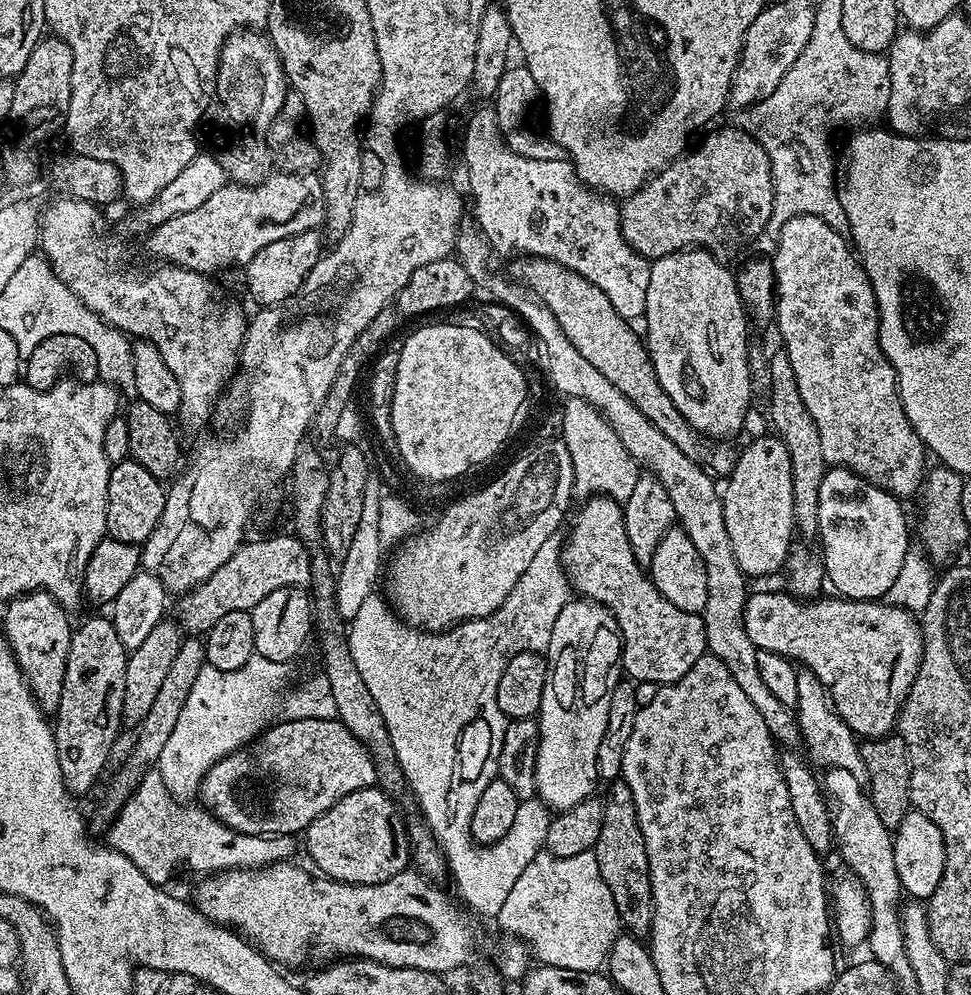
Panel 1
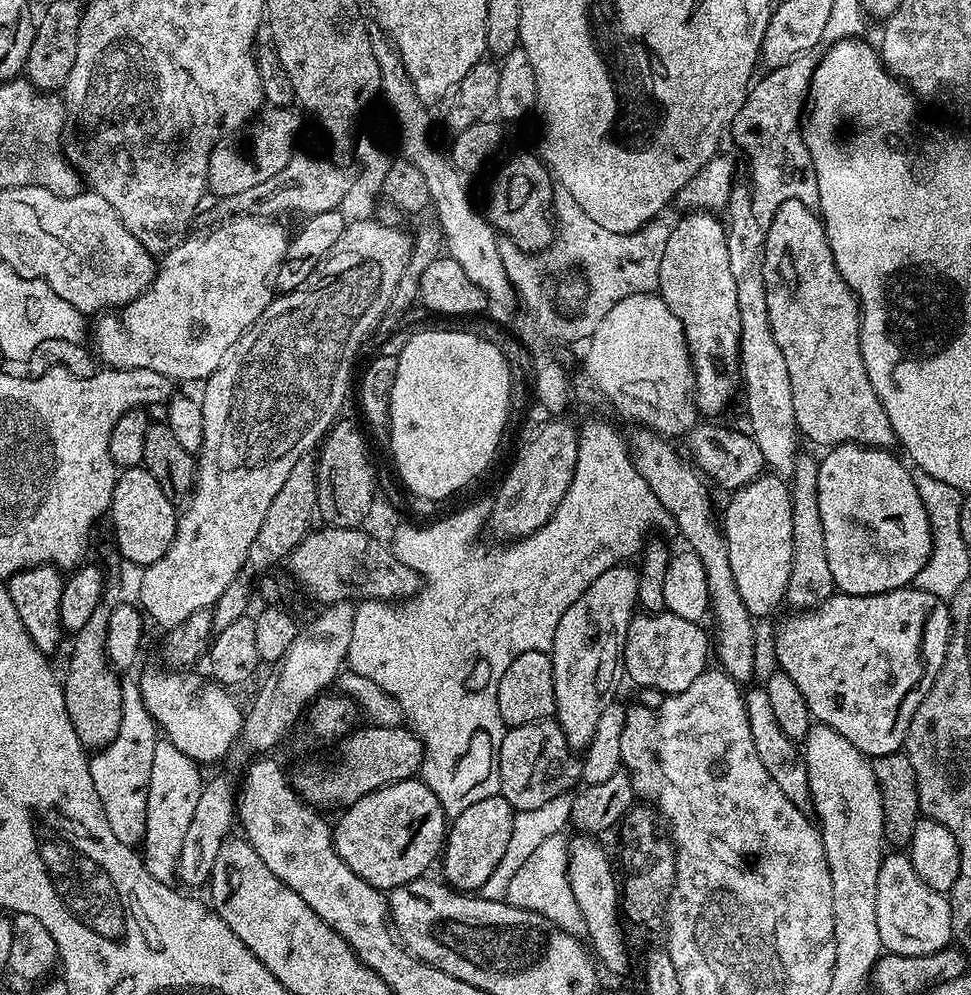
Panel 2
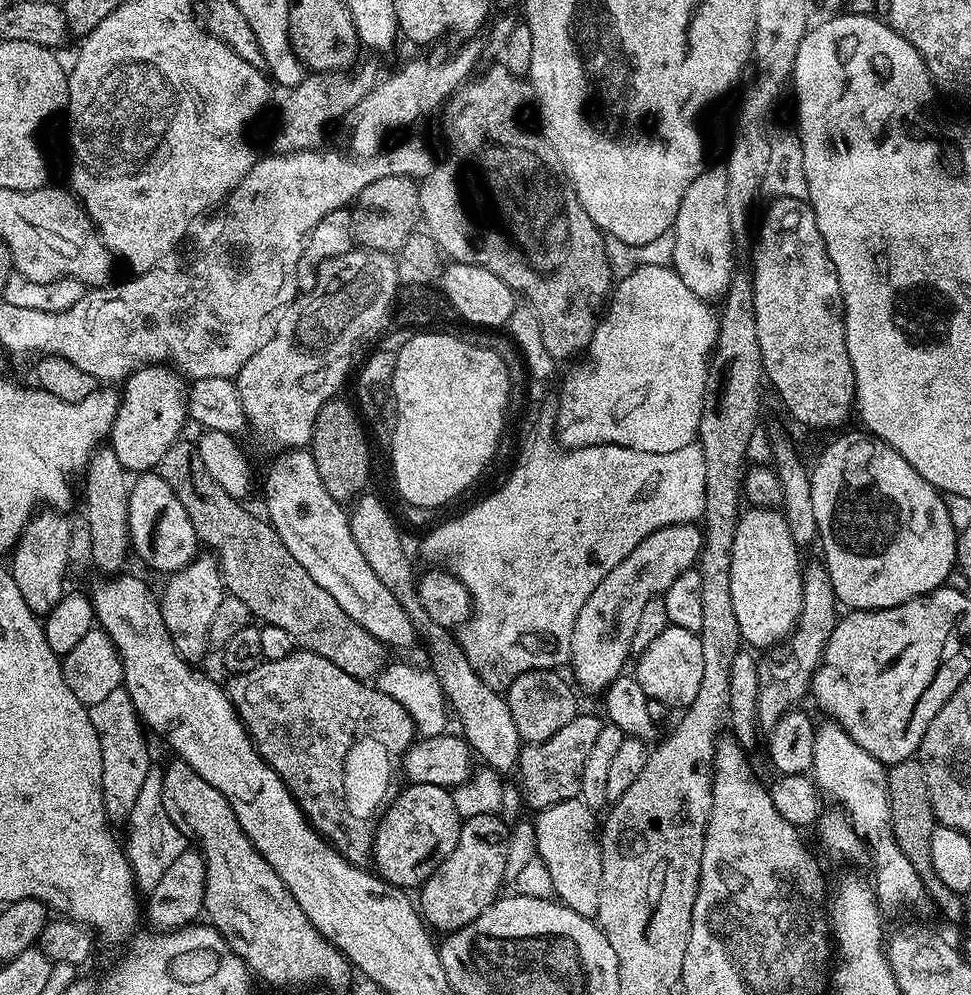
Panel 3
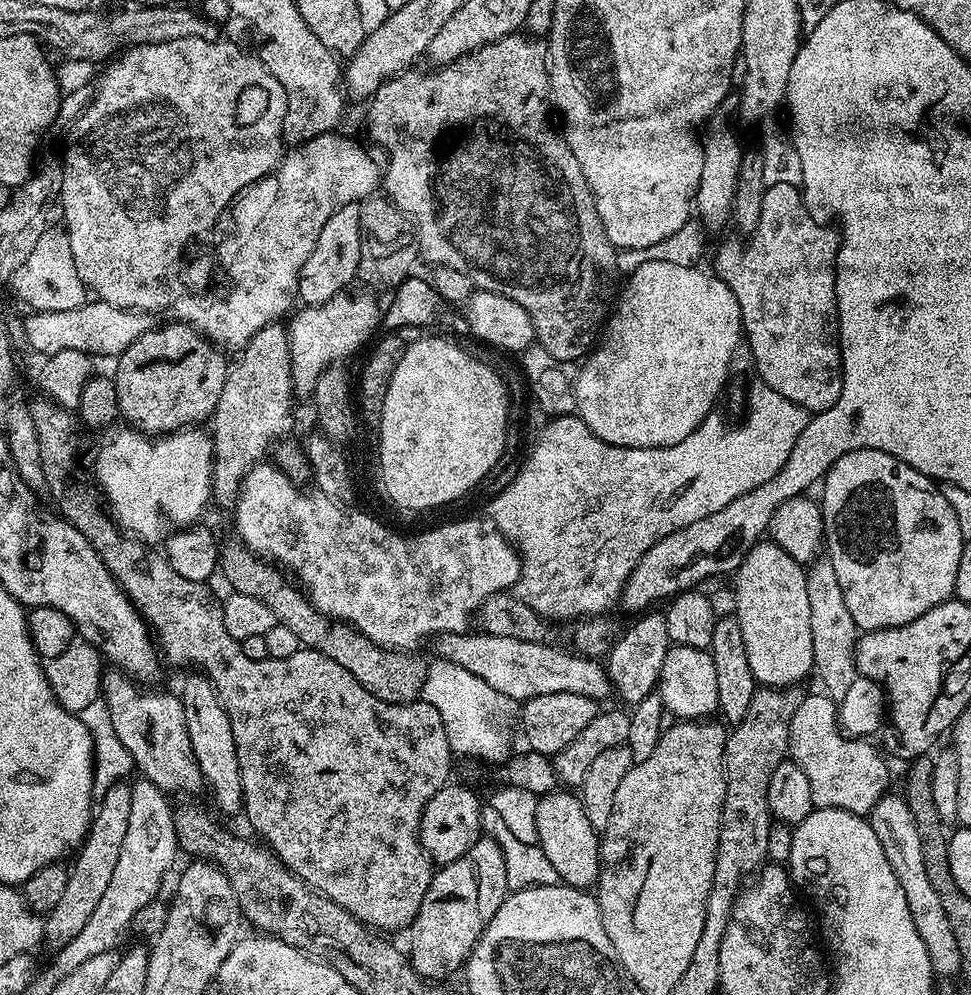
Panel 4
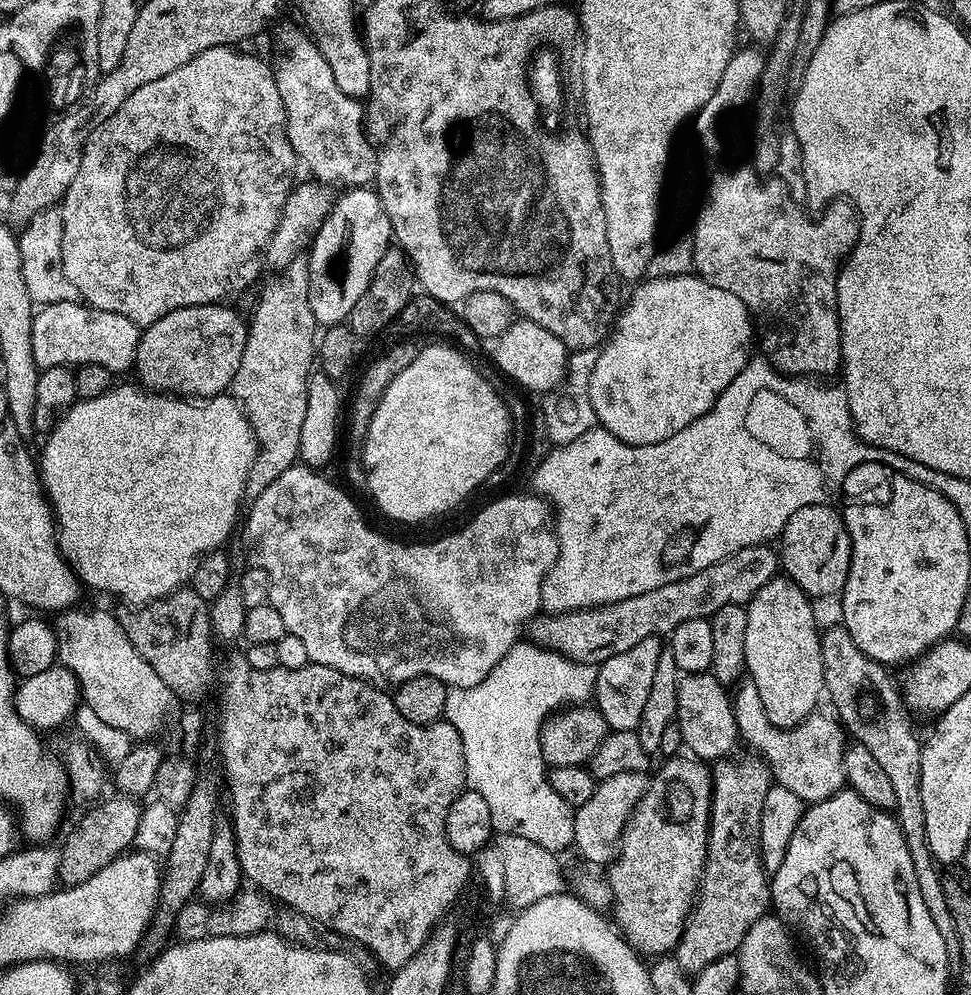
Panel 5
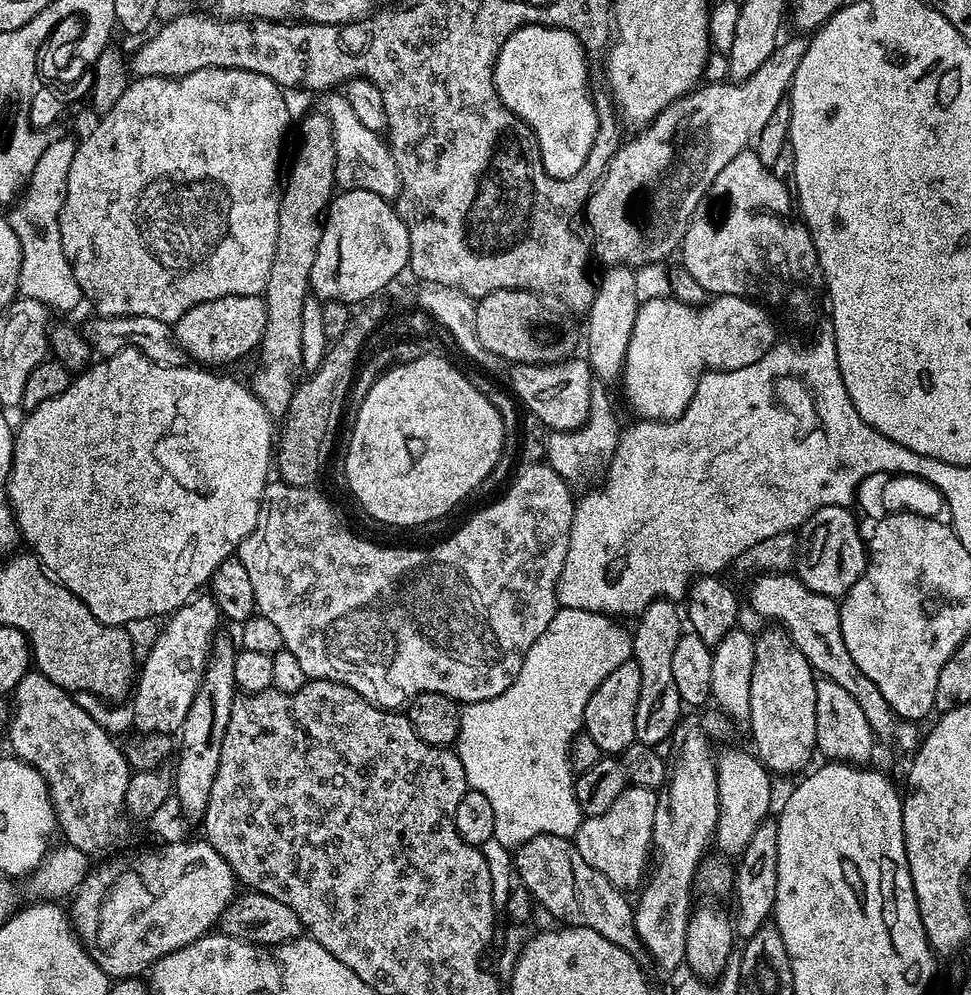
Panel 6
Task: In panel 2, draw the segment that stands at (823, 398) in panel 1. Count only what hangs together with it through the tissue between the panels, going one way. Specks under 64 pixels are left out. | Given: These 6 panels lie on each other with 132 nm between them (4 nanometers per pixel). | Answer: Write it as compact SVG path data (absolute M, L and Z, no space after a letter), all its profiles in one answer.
M791 200L790 202L782 202L782 206L778 206L778 214L774 214L772 225L770 225L764 233L764 273L766 274L766 310L770 310L770 326L774 330L774 339L778 341L778 350L782 350L782 354L786 357L786 366L790 369L790 391L794 393L794 418L796 419L796 427L799 435L803 437L803 439L805 436L806 439L813 440L816 444L828 444L824 446L835 446L837 444L863 444L866 448L891 449L893 447L891 444L895 445L897 443L896 435L890 426L890 418L886 414L886 410L882 406L882 402L878 398L874 386L870 382L870 374L866 374L866 362L862 362L862 350L860 349L860 301L856 299L856 294L853 292L852 287L842 278L838 266L832 261L832 251L830 250L828 239L824 233L823 219L821 219L809 205L798 202L797 200Z

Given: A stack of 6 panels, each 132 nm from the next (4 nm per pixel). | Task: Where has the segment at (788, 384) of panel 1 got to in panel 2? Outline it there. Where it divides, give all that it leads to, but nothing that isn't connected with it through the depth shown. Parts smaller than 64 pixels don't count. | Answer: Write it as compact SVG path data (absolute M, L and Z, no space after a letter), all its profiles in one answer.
M797 455L794 462L794 474L790 478L792 490L792 517L794 534L792 535L792 565L788 583L787 603L793 604L796 610L811 610L829 600L837 591L834 574L830 574L830 561L826 558L826 533L822 531L822 510L818 510L818 470L820 460L817 457Z

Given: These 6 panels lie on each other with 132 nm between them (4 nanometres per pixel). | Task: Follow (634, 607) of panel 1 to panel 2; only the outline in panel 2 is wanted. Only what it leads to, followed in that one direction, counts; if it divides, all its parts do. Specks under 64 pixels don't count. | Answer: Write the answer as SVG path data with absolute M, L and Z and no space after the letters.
M666 610L633 615L624 647L623 671L628 671L637 689L653 688L666 694L686 690L710 664L710 636L702 629L700 624L686 622L686 618L678 618L678 614Z

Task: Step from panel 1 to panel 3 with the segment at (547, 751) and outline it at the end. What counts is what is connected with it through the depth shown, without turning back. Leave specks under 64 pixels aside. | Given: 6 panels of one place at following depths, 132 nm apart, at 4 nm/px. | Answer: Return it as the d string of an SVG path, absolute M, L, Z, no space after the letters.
M675 524L654 530L598 582L598 590L586 598L586 606L582 606L578 622L574 622L572 639L570 669L586 691L603 693L622 675L646 602L663 594L678 574L696 568L705 543L705 533L696 524Z

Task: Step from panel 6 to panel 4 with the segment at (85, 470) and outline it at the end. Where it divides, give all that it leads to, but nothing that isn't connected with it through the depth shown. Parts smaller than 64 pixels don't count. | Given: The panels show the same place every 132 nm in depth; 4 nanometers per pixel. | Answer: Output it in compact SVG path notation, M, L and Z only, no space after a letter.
M189 426L179 428L176 432L160 434L153 438L151 435L137 432L135 430L124 430L128 432L120 432L117 436L112 436L100 449L96 452L96 480L99 491L102 493L103 499L106 501L107 511L110 513L113 520L125 533L131 534L135 539L144 541L149 546L159 545L173 530L179 530L195 525L196 520L204 512L204 507L207 506L208 500L213 499L212 494L212 461L214 459L214 445L211 435L207 431L203 432L203 427Z

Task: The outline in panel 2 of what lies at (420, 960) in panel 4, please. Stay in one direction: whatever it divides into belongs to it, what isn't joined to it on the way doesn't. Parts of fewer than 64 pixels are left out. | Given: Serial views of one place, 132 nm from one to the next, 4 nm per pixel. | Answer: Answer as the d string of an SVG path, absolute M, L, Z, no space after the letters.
M497 794L490 798L482 798L482 802L474 802L474 806L462 810L462 814L451 817L446 828L442 853L445 876L443 876L443 879L457 892L465 894L479 893L480 887L486 882L486 878L490 878L490 874L494 874L494 866L498 866L498 862L502 862L502 854L506 854L506 846L510 843L510 834L514 834L516 814L517 811L510 806L510 802L506 802L504 796Z

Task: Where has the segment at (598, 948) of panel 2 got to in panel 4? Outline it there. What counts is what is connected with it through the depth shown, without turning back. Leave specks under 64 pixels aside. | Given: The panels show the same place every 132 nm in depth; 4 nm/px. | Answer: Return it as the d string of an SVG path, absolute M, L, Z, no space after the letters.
M568 790L549 792L537 799L535 817L538 845L556 868L559 879L573 888L591 887L600 872L601 839L599 831L586 816L583 800Z

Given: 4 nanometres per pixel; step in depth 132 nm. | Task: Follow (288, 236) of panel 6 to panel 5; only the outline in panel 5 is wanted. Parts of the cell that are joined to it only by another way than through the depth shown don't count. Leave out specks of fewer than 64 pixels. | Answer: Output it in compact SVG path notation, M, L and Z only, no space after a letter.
M307 255L296 256L286 267L272 275L276 276L270 277L268 285L261 290L260 301L248 320L246 350L242 350L242 362L238 362L238 374L234 374L230 389L231 395L243 407L258 445L256 461L250 466L244 487L244 499L248 502L256 500L258 494L262 494L262 490L274 482L274 478L293 468L300 459L299 438L307 408L308 379L314 371L314 341L318 336L314 310L310 310L310 266Z

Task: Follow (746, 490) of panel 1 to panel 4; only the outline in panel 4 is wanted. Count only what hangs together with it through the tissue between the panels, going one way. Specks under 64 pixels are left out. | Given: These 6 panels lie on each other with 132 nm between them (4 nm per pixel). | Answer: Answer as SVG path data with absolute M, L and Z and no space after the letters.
M768 538L761 539L760 543L754 545L749 550L746 558L734 573L734 579L736 579L736 608L734 608L734 614L742 626L742 638L746 641L746 659L750 661L750 670L754 674L757 685L767 686L769 688L790 688L804 682L800 680L806 679L813 671L814 642L810 638L810 602L806 595L807 577L808 573L805 565L794 562L794 558L790 558L790 554L786 554L786 550L782 550Z

